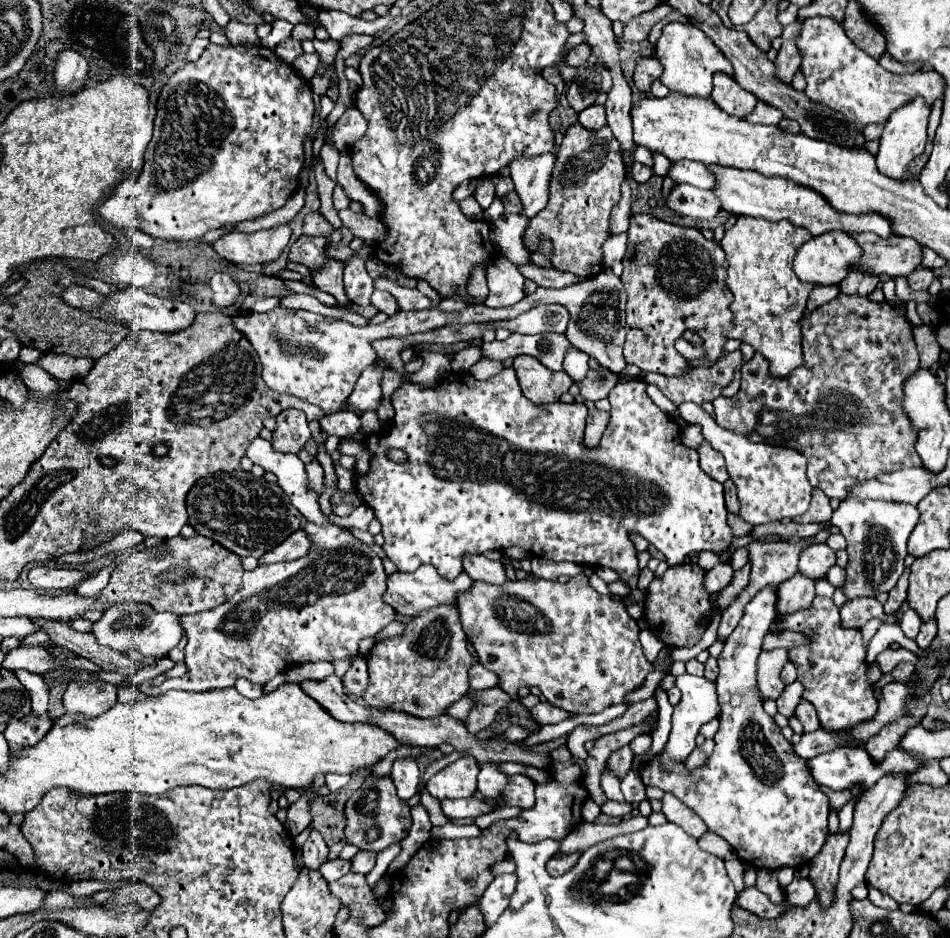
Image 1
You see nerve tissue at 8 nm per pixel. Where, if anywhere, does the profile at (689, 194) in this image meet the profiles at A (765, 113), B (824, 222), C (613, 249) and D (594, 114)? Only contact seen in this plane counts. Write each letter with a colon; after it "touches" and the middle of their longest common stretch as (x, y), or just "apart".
A: apart
B: touches (716, 198)
C: apart
D: apart

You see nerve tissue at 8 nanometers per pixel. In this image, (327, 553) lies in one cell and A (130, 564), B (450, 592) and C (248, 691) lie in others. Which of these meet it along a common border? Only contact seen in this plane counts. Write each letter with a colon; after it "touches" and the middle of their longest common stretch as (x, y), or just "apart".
A: touches (220, 604)
B: touches (386, 600)
C: touches (248, 680)

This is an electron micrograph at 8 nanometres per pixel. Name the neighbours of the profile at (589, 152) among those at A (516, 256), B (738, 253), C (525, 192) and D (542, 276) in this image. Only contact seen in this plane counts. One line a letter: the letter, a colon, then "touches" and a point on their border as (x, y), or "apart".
A: touches (525, 231)
B: apart
C: touches (549, 188)
D: touches (567, 271)

